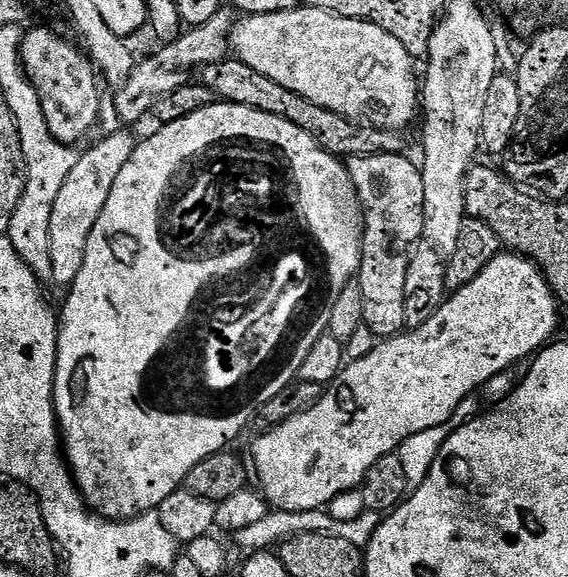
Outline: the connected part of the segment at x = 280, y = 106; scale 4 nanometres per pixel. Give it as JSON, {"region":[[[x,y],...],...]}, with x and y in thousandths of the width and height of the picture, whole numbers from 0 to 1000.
{"region":[[[398,101],[386,107],[371,107],[350,121],[350,144],[364,151],[384,175],[414,184],[442,184],[442,191],[463,191],[463,198],[484,198],[484,205],[505,205],[526,225],[540,225],[548,239],[555,239],[586,270],[613,274],[618,270],[658,270],[660,267],[706,267],[715,262],[713,243],[704,227],[685,229],[678,222],[651,222],[625,208],[613,208],[604,198],[590,198],[590,191],[576,191],[569,184],[555,184],[555,177],[540,177],[533,163],[519,163],[519,156],[505,156],[505,149],[491,149],[470,128],[456,128],[456,121],[442,121],[435,107],[415,101]]]}

